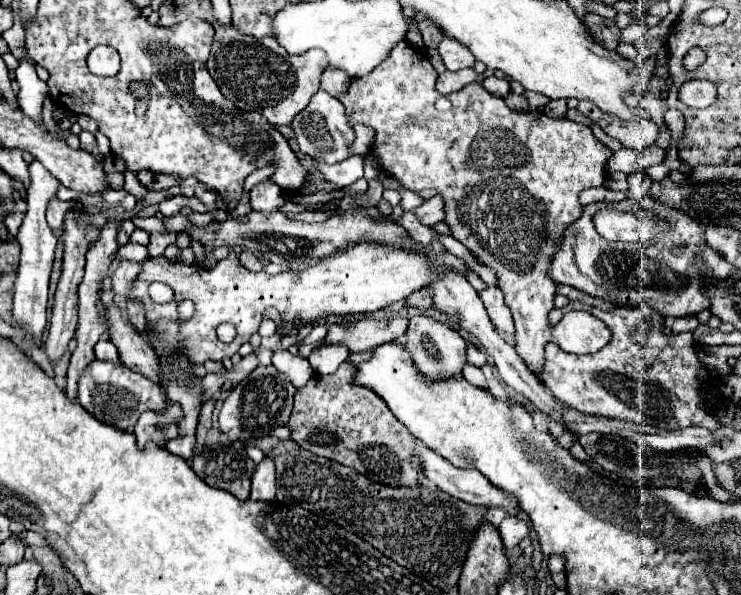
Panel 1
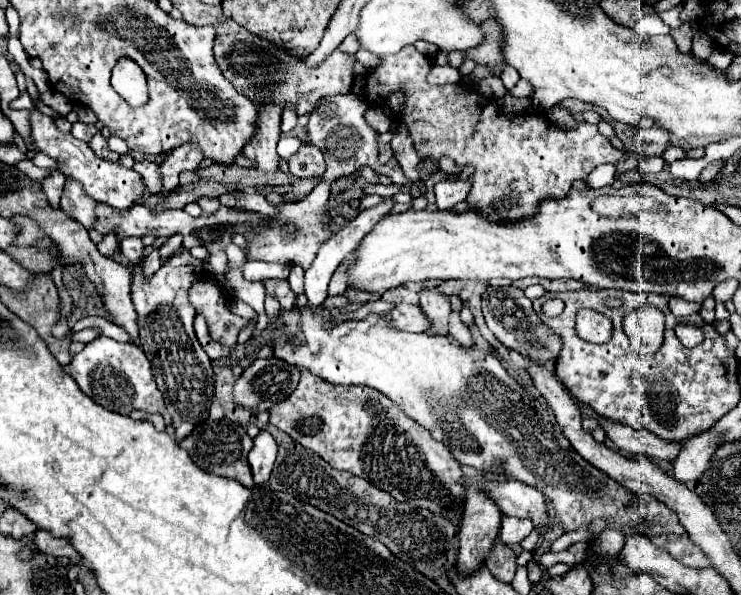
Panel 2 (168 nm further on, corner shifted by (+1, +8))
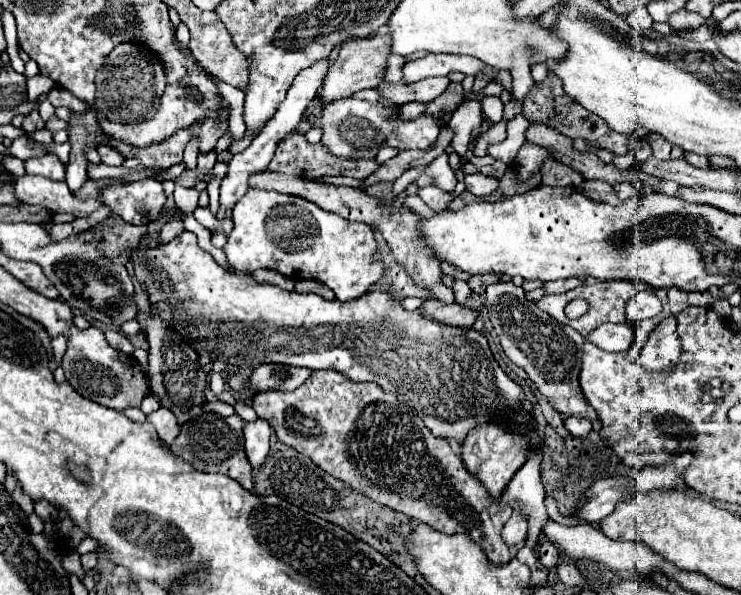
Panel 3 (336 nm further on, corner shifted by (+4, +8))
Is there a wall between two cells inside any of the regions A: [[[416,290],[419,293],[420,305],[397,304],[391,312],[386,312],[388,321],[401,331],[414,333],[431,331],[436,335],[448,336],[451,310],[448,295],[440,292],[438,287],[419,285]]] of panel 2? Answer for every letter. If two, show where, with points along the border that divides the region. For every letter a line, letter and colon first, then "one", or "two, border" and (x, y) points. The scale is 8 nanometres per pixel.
A: two, border (420, 305), (420, 308), (432, 323), (431, 330)

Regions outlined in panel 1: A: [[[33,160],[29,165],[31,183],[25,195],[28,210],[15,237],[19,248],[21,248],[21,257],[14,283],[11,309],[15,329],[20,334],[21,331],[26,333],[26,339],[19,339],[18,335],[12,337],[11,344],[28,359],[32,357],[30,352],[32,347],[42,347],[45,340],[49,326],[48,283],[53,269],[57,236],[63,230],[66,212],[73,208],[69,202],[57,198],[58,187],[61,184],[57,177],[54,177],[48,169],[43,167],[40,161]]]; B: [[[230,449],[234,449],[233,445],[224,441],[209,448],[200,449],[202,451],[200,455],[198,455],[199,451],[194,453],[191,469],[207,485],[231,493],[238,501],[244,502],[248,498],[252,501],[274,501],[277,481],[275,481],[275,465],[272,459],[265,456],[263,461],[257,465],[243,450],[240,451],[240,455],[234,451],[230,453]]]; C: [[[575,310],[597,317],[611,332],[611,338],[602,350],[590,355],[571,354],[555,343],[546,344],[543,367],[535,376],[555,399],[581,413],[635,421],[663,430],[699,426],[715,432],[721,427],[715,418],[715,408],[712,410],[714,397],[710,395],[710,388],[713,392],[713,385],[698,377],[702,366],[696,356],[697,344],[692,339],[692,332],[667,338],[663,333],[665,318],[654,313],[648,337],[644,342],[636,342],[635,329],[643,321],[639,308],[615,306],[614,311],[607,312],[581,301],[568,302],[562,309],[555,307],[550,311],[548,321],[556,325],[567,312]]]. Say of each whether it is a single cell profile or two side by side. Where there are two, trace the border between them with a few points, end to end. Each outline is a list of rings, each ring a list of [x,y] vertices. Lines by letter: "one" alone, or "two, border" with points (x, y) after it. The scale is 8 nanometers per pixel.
A: two, border (56, 197), (46, 205), (45, 218), (47, 225), (57, 233)
B: two, border (256, 464), (251, 476), (249, 497)
C: one

